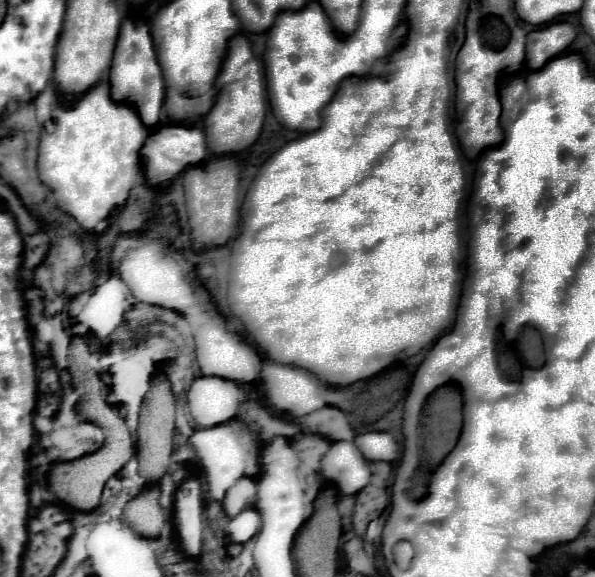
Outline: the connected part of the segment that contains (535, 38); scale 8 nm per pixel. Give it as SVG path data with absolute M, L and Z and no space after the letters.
M553 23L527 35L525 67L529 71L541 69L547 61L569 51L575 41L575 29L569 23Z

